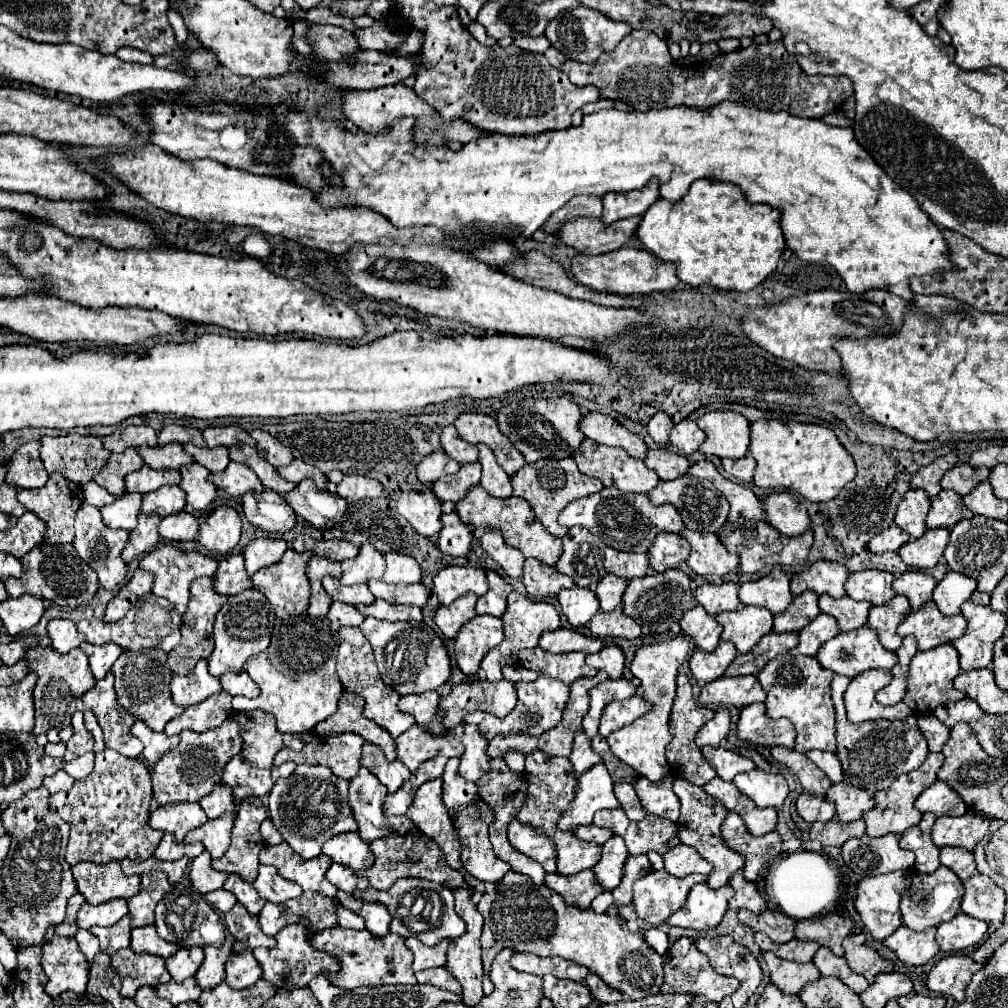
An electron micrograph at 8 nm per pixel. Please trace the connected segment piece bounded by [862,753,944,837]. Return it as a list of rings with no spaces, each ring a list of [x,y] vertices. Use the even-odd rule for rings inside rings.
[[[930,753],[930,755],[926,757],[926,761],[924,761],[916,771],[910,771],[910,773],[898,777],[898,779],[894,781],[894,785],[890,785],[890,787],[884,789],[884,791],[878,791],[878,793],[874,795],[876,807],[870,809],[870,811],[866,811],[866,813],[862,815],[862,819],[864,819],[864,823],[866,823],[866,833],[868,833],[870,837],[882,837],[882,835],[886,835],[886,833],[902,835],[908,827],[916,825],[916,823],[922,819],[922,813],[916,811],[914,801],[916,801],[916,797],[918,797],[924,789],[928,789],[928,787],[936,781],[936,773],[938,773],[938,769],[942,767],[942,763],[944,763],[944,755],[942,755],[942,753]]]

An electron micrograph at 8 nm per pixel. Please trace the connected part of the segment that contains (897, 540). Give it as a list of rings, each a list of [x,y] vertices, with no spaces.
[[[890,525],[888,529],[884,529],[876,537],[872,537],[868,547],[872,553],[886,553],[886,551],[898,551],[908,541],[910,541],[910,535],[906,531],[902,531],[896,525]]]

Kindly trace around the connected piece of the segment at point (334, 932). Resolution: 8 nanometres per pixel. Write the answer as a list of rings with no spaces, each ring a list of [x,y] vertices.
[[[330,927],[312,937],[312,947],[332,955],[340,963],[340,971],[336,977],[330,977],[330,983],[342,989],[356,989],[356,987],[382,987],[382,985],[414,985],[418,983],[412,971],[414,955],[404,945],[404,937],[388,933],[384,937],[374,937],[370,931],[354,931],[354,929],[340,929]]]

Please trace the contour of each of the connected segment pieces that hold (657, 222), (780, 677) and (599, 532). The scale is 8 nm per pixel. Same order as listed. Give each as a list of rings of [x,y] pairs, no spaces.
[[[698,179],[682,197],[682,201],[670,205],[670,201],[654,203],[644,215],[636,231],[642,245],[658,259],[676,265],[676,277],[692,287],[710,285],[720,291],[750,291],[758,287],[778,265],[780,255],[786,249],[786,241],[780,229],[780,211],[766,203],[748,203],[738,185]]]
[[[780,655],[774,661],[768,661],[766,667],[758,673],[762,687],[768,691],[766,713],[772,719],[788,717],[798,733],[794,749],[806,753],[810,749],[836,753],[836,727],[834,727],[834,705],[830,699],[830,681],[832,671],[824,669],[816,657],[806,655]]]
[[[604,487],[600,493],[594,493],[590,497],[572,501],[562,509],[558,523],[562,527],[586,527],[590,533],[594,533],[598,539],[606,541],[606,545],[618,549],[618,551],[648,551],[654,537],[662,531],[668,533],[680,533],[684,529],[684,523],[674,509],[674,505],[652,505],[648,495],[634,495],[634,493],[622,493],[618,497],[618,489]]]

